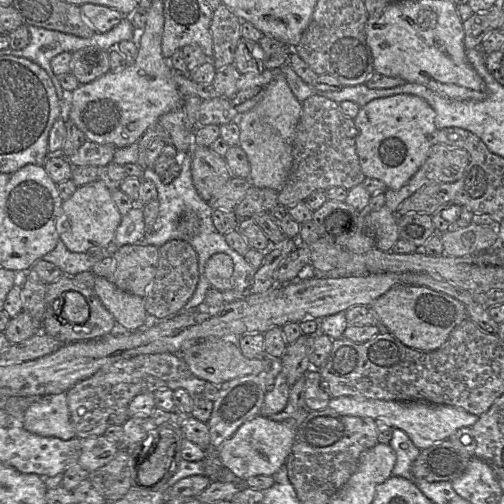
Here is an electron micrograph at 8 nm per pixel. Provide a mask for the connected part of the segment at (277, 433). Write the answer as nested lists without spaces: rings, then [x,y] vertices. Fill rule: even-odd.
[[[261,414],[242,424],[237,431],[220,446],[220,460],[241,480],[258,475],[275,474],[285,464],[297,432],[294,419],[273,421]]]

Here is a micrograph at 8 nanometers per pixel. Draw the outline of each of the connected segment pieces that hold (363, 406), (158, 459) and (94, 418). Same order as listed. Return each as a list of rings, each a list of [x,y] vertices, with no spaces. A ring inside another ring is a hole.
[[[341,396],[331,398],[328,407],[342,415],[387,419],[393,428],[404,431],[421,451],[448,439],[460,428],[472,427],[479,419],[479,416],[471,414],[462,408],[432,404],[425,401],[390,401]]]
[[[163,437],[156,447],[149,457],[139,465],[138,480],[141,486],[149,487],[160,482],[174,460],[173,457],[167,456],[168,437]]]
[[[143,354],[123,359],[104,366],[67,392],[70,419],[76,437],[84,439],[101,436],[109,426],[123,425],[129,418],[129,404],[135,396],[162,389],[190,391],[195,400],[191,416],[206,423],[211,417],[219,391],[218,386],[195,376],[180,354]]]

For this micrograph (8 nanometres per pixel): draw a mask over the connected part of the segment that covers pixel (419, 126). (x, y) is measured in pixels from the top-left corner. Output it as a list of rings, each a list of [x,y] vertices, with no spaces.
[[[396,94],[375,98],[360,107],[354,123],[357,129],[356,153],[367,178],[382,181],[387,189],[398,190],[426,161],[435,133],[433,108],[413,94]]]

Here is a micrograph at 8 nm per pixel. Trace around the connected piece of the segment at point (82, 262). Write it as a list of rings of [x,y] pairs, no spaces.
[[[61,239],[58,240],[55,249],[44,255],[42,259],[58,266],[63,275],[72,277],[81,272],[92,271],[92,267],[99,261],[99,257],[94,257],[86,252],[70,251]]]

